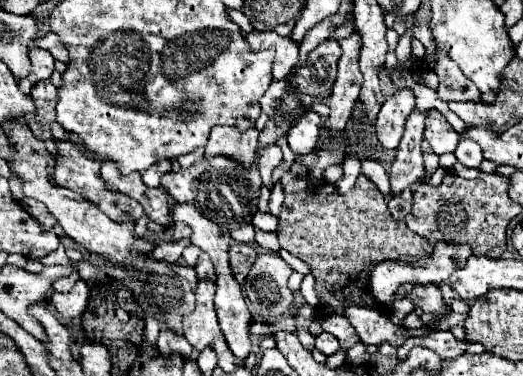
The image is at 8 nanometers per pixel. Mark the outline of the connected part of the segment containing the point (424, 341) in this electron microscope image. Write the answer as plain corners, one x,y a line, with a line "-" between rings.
434,331
426,337
408,337
400,347
398,347
398,359
406,359
410,349
414,345
420,347
428,347
430,351
434,351
440,359
454,359
458,355
462,355
468,347
466,341
456,341
454,335
450,331

